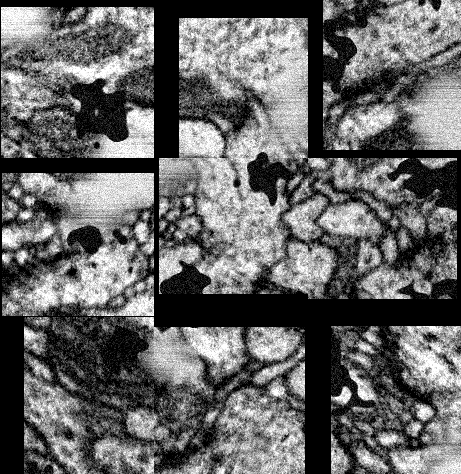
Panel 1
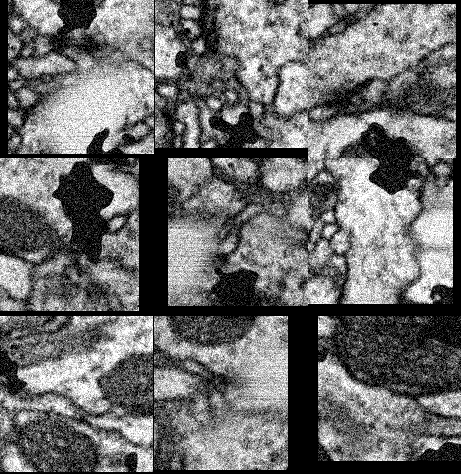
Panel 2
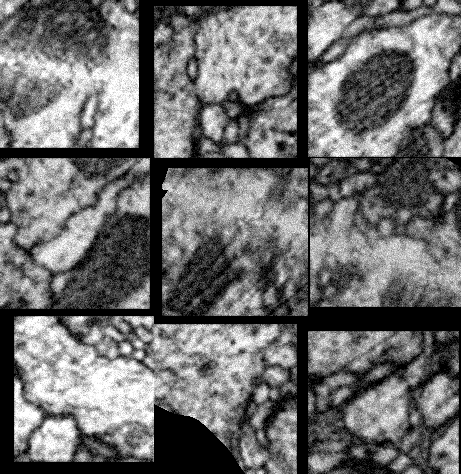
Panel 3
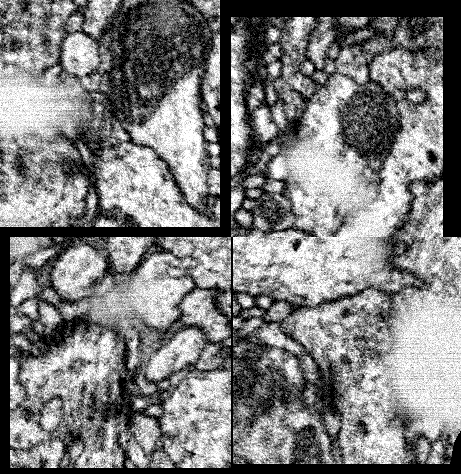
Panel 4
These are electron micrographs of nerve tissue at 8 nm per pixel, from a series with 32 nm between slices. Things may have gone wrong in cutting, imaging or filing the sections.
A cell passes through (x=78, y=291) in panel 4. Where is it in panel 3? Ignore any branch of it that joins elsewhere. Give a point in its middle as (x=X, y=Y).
(x=376, y=415)

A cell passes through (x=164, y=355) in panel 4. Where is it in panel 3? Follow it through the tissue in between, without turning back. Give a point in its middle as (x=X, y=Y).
(x=326, y=22)

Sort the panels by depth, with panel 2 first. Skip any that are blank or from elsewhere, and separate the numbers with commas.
2, 3, 1, 4

